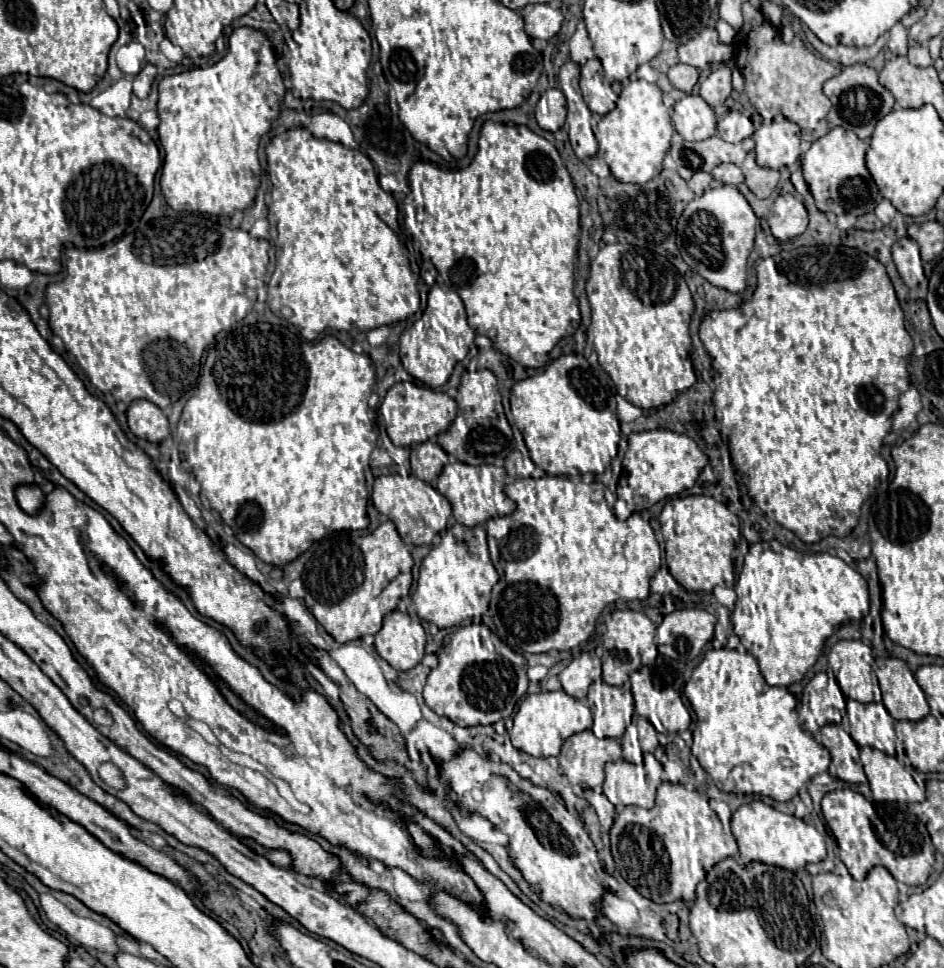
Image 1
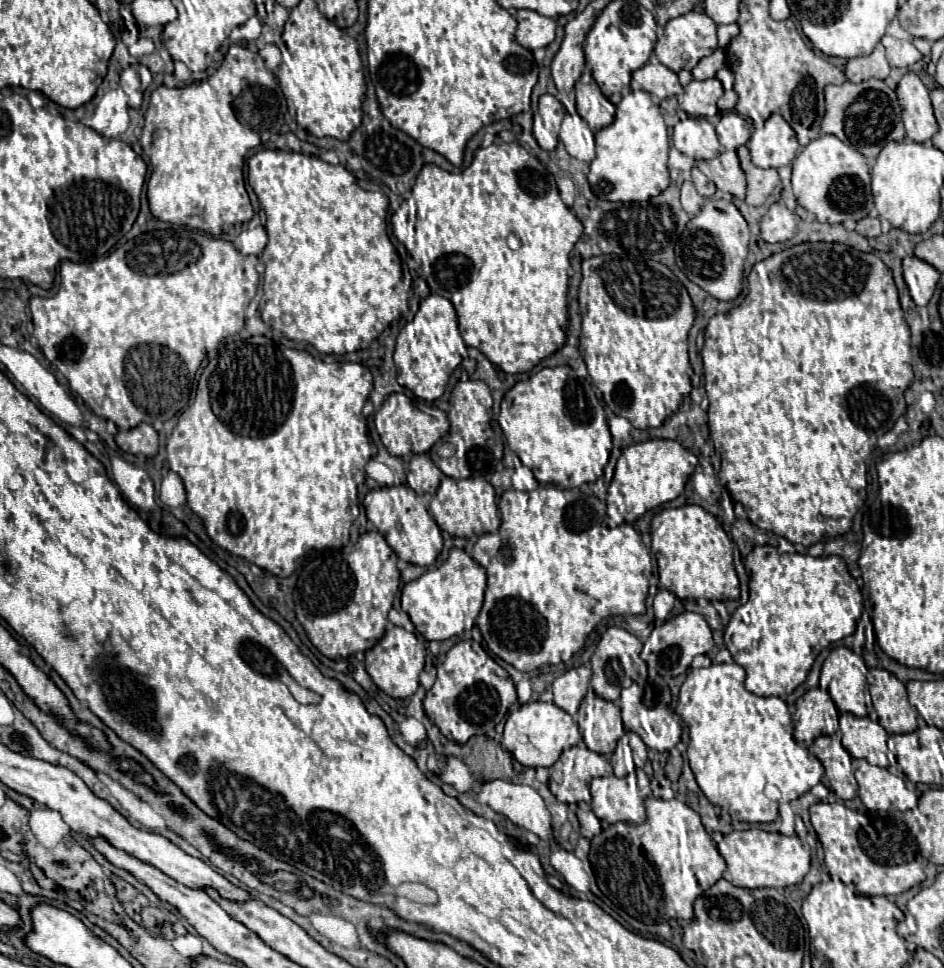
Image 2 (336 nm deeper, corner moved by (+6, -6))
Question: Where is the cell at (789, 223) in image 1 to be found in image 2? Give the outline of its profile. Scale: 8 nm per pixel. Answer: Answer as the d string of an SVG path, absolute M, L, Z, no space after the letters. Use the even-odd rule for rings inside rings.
M783 202L769 206L761 220L761 238L769 244L787 242L797 234L797 214L791 212Z

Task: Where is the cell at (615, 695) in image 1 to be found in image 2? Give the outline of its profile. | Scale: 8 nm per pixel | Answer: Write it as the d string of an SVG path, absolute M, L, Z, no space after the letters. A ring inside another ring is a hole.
M597 694L583 698L577 722L587 748L597 754L611 754L617 740L625 734L619 706Z

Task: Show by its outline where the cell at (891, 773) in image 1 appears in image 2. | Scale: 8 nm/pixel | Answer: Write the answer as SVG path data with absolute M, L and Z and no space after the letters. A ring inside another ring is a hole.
M853 760L855 778L859 784L859 796L869 810L911 810L917 808L917 794L911 792L899 776L893 776L887 768L879 768L869 764L867 760Z

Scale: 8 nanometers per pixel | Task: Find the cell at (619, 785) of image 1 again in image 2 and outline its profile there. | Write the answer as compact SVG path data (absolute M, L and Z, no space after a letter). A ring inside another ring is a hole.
M635 776L617 778L593 778L591 780L591 808L599 820L607 820L609 824L615 822L645 822L645 806L643 796L635 784Z

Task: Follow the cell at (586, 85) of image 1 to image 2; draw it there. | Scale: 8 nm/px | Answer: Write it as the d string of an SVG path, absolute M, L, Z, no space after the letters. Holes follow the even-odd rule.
M587 68L583 70L581 78L577 80L575 92L577 92L577 112L581 114L581 118L585 118L585 122L589 122L593 132L605 128L613 122L615 106L603 96L603 92L599 90L597 82L593 80L593 76Z

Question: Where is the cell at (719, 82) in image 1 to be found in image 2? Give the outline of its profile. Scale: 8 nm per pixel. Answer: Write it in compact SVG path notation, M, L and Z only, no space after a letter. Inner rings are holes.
M717 78L691 80L685 86L685 92L678 102L689 116L711 118L717 114L717 100L721 98L721 94L723 94L723 86Z

